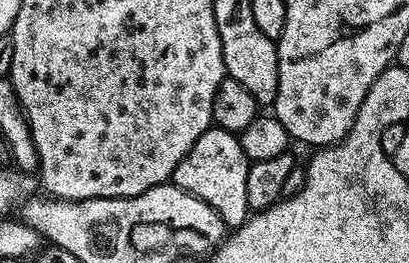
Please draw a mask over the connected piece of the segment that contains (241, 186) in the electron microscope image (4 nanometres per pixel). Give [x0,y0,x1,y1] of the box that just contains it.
[171,126,251,230]

